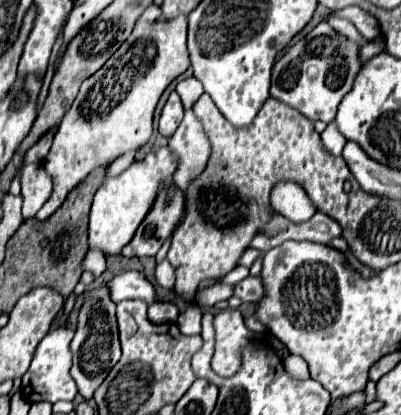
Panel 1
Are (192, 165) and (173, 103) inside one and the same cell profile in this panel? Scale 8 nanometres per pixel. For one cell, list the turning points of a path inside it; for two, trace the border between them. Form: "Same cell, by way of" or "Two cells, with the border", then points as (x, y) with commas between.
Two cells, with the border (169, 138), (171, 138), (175, 134), (175, 131), (179, 128), (179, 125), (181, 124), (181, 121), (184, 117), (184, 110)

